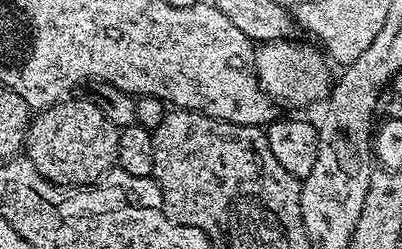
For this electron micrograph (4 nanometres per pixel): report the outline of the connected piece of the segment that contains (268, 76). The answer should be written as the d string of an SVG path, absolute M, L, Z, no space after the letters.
M290 38L274 39L271 43L260 43L255 48L255 72L261 89L276 104L287 107L307 107L310 103L322 104L330 96L333 75L323 64L322 50L314 51L303 43L291 43Z

